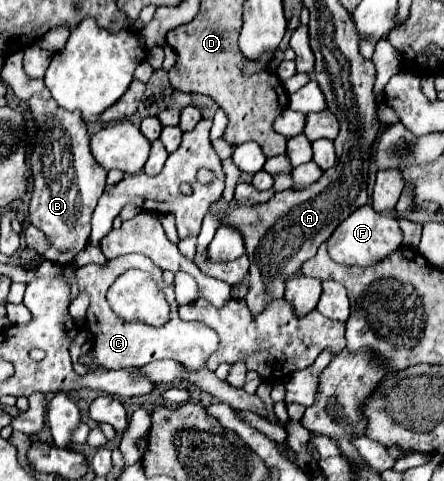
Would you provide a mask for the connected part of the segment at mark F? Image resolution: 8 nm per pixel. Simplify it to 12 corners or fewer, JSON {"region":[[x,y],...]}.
{"region":[[371,205],[333,231],[333,261],[369,267],[401,247],[391,213]]}

